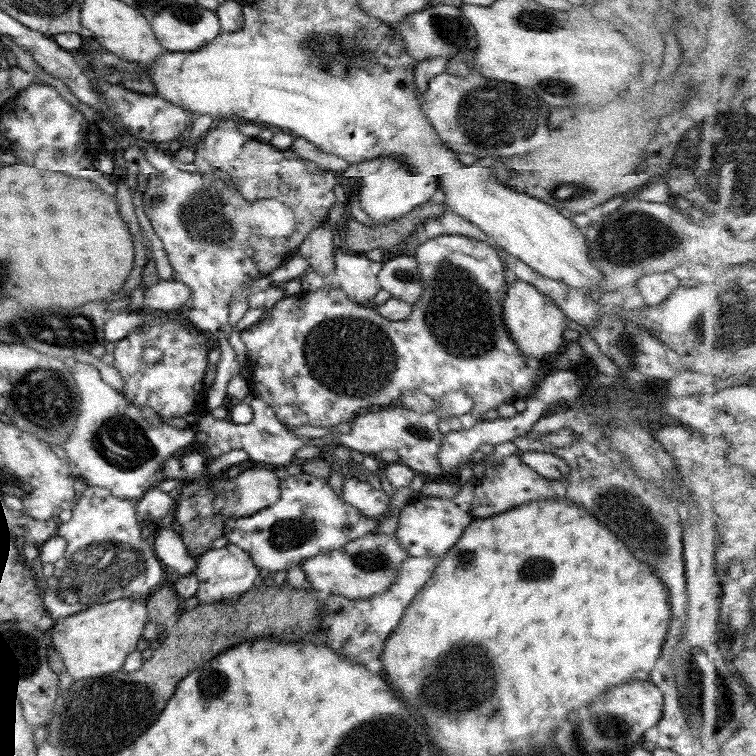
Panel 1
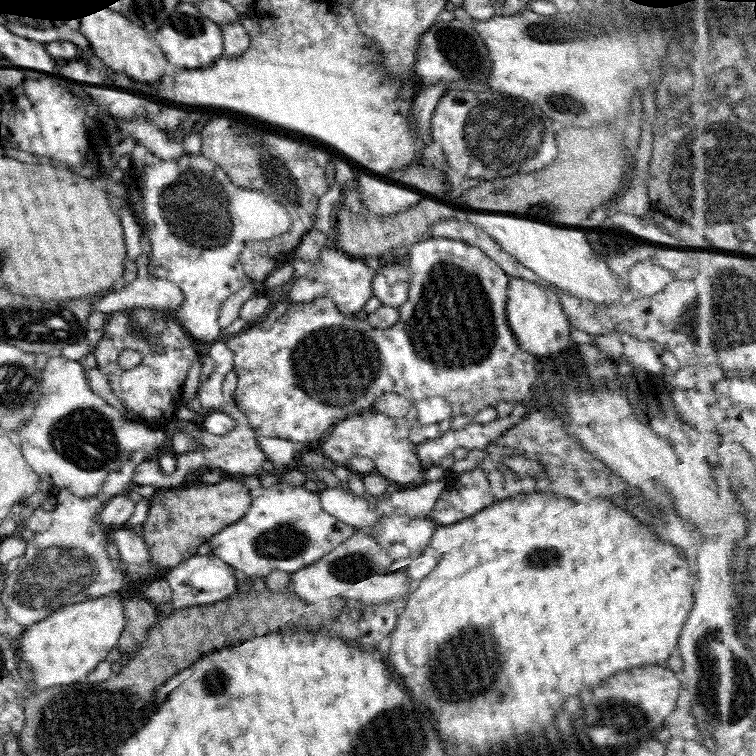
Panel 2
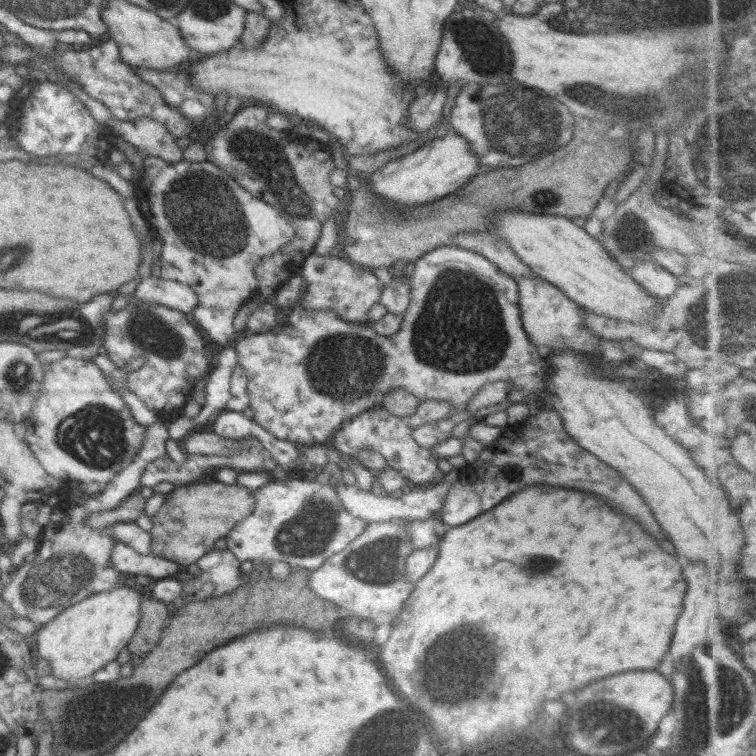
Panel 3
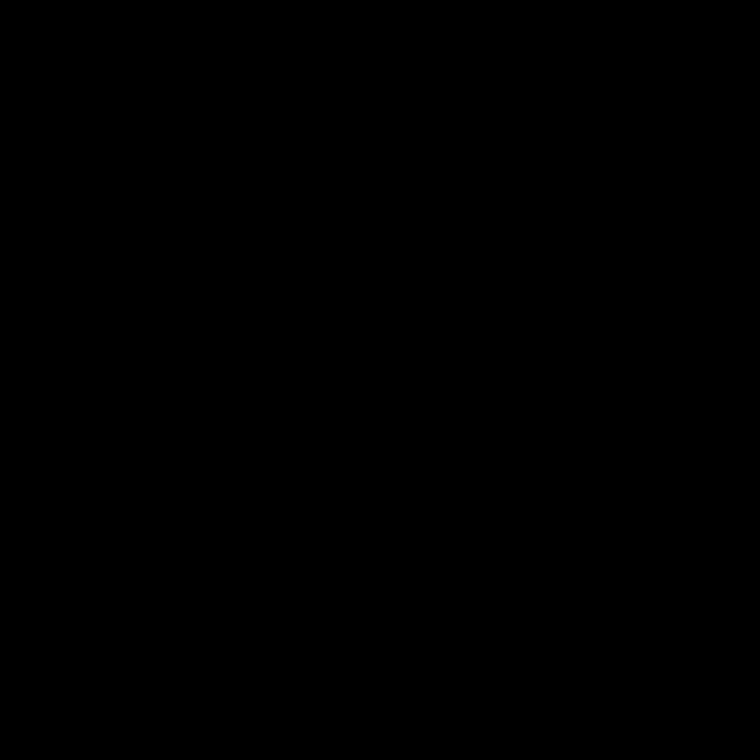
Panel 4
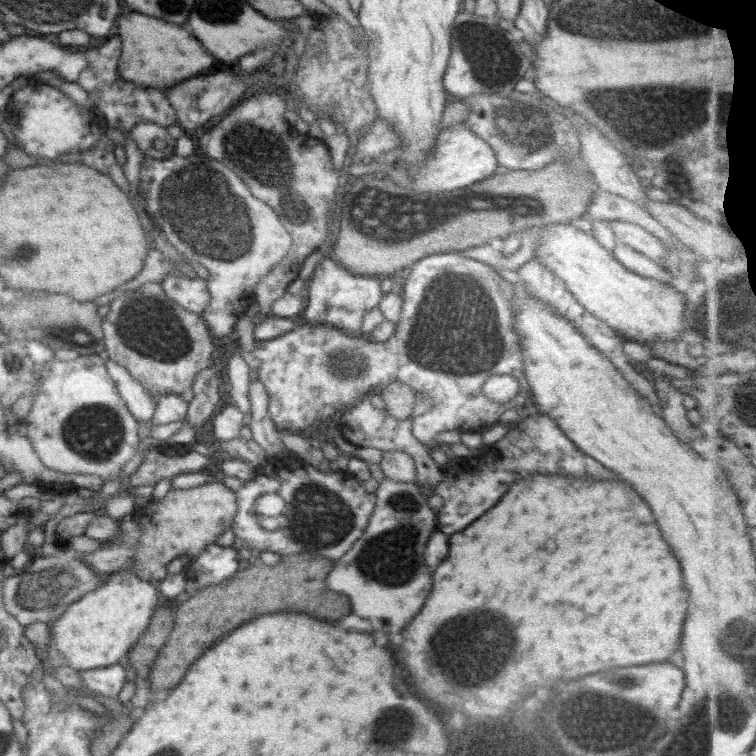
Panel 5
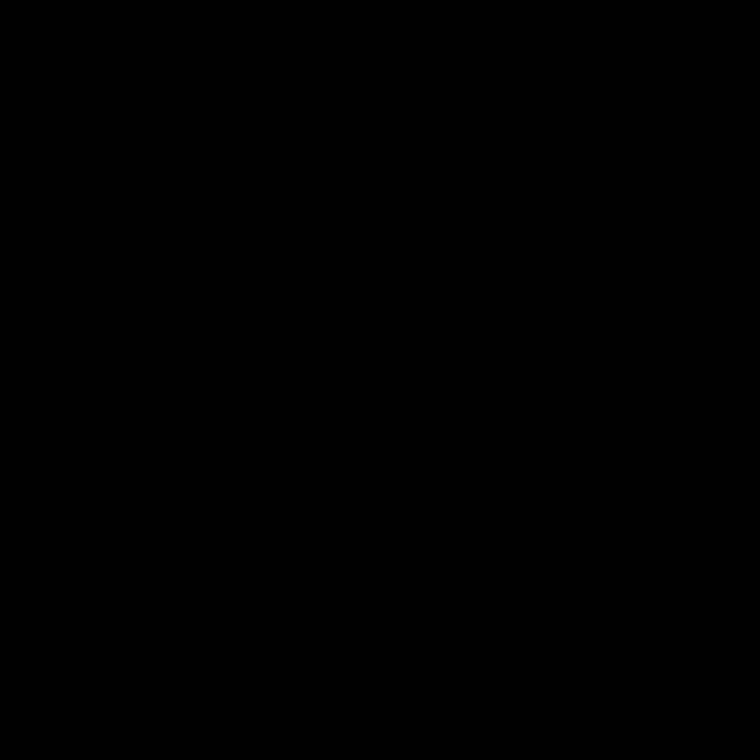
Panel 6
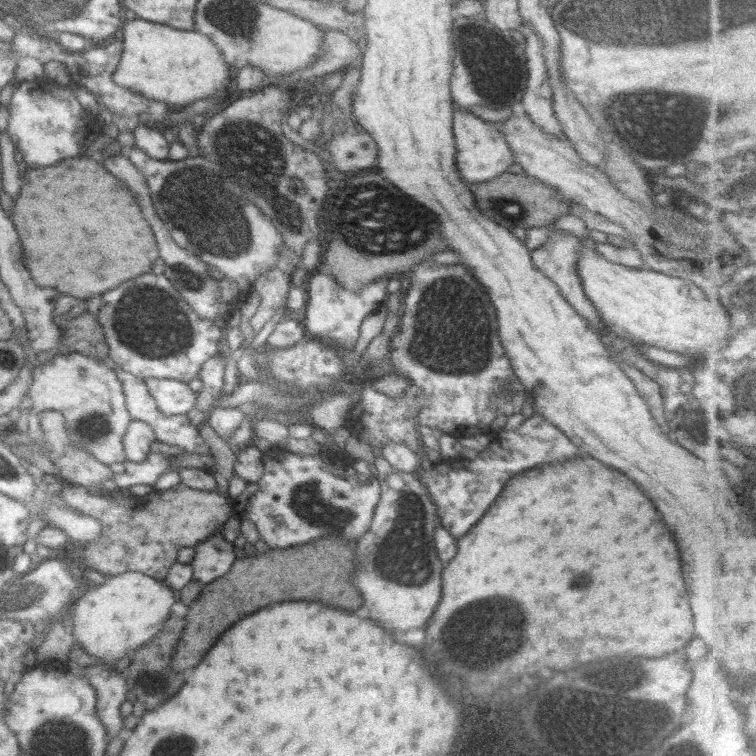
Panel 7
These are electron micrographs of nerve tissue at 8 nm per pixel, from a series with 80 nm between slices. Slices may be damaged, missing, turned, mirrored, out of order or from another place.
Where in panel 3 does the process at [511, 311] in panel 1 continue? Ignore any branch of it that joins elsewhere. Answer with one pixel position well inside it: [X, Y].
[552, 323]

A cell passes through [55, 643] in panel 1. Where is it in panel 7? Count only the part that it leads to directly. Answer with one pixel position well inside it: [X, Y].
[117, 618]

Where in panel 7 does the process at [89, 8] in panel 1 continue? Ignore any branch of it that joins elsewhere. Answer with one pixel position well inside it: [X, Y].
[173, 67]

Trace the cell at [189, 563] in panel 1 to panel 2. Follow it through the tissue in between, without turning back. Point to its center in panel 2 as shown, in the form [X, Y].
[132, 550]

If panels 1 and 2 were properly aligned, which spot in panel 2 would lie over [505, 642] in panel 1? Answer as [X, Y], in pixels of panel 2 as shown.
[506, 635]

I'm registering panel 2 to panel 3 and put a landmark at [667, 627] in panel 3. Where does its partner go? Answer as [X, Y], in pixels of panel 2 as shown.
[679, 618]

